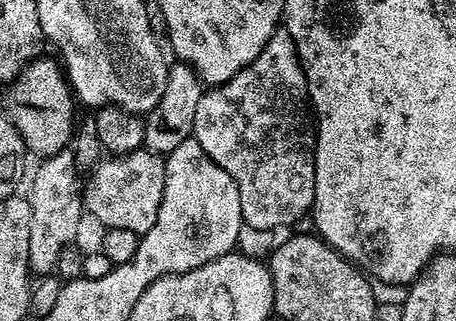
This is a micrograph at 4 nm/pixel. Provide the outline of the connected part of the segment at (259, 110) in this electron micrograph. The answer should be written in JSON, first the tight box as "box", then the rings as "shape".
{"box":[192,31,316,229],"shape":[[[278,31],[266,43],[266,47],[262,47],[262,51],[252,60],[249,65],[242,67],[242,71],[238,71],[238,75],[234,75],[226,83],[214,85],[205,88],[198,99],[198,111],[194,111],[194,127],[192,128],[192,136],[196,138],[196,142],[202,147],[202,151],[206,151],[206,155],[218,163],[218,167],[222,167],[222,171],[226,171],[226,175],[230,175],[230,179],[234,179],[234,183],[238,183],[238,199],[242,199],[242,215],[244,216],[245,226],[252,229],[280,229],[283,225],[292,225],[300,216],[307,214],[312,208],[312,200],[314,199],[314,151],[316,150],[316,130],[314,128],[314,114],[308,103],[308,88],[306,87],[306,75],[300,66],[300,60],[296,54],[294,43],[290,39],[290,35],[283,31]]]}

